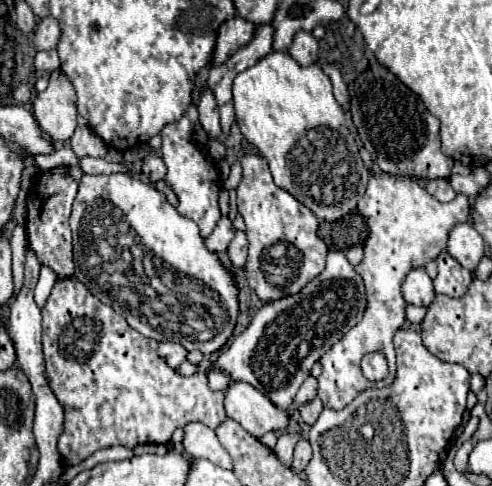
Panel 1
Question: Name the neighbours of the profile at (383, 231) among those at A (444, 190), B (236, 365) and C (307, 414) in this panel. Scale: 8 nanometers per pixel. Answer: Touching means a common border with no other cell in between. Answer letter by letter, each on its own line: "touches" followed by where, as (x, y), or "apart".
A: touches (443, 201)
B: touches (362, 314)
C: touches (321, 400)

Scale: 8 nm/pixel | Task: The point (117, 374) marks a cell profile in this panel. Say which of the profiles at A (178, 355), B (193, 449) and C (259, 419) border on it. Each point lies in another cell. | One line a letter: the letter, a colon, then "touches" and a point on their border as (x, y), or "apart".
A: touches (163, 359)
B: touches (201, 422)
C: touches (224, 404)

